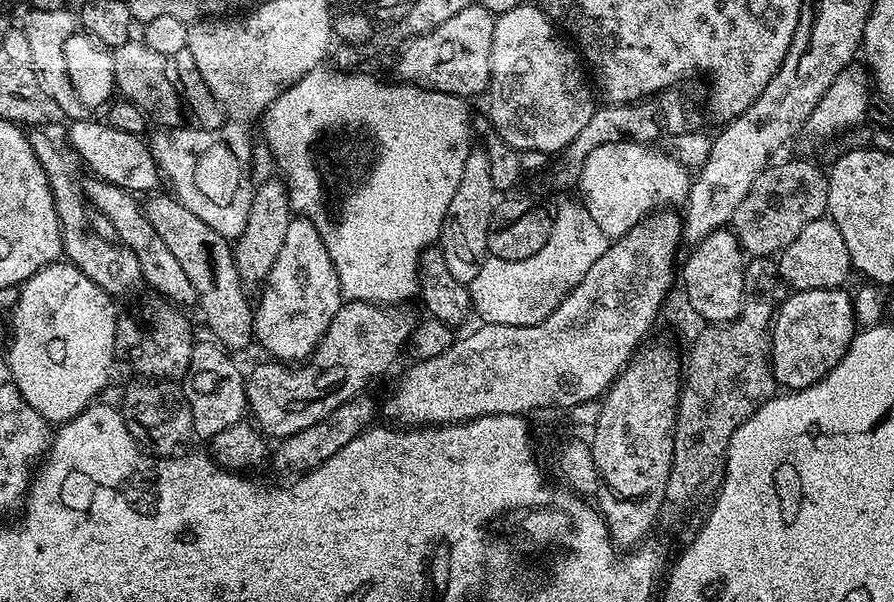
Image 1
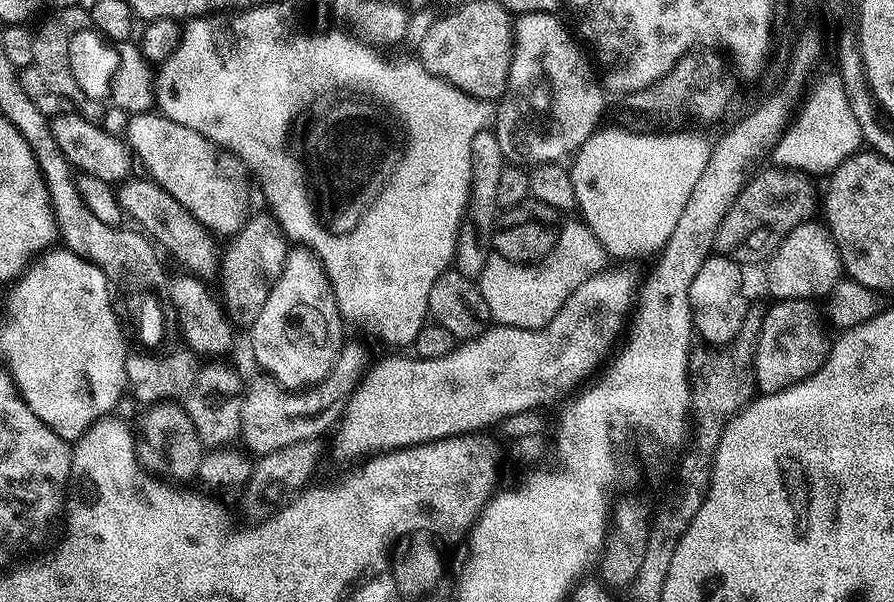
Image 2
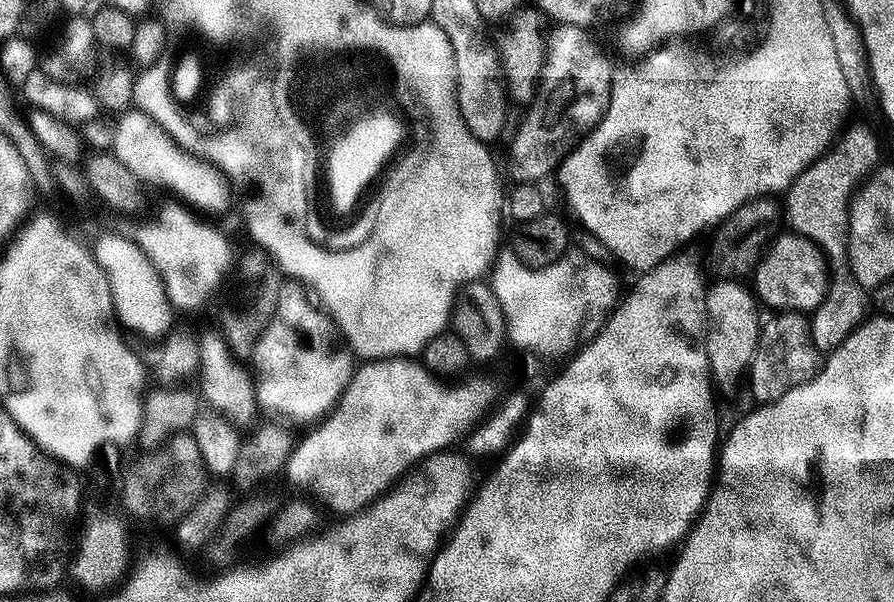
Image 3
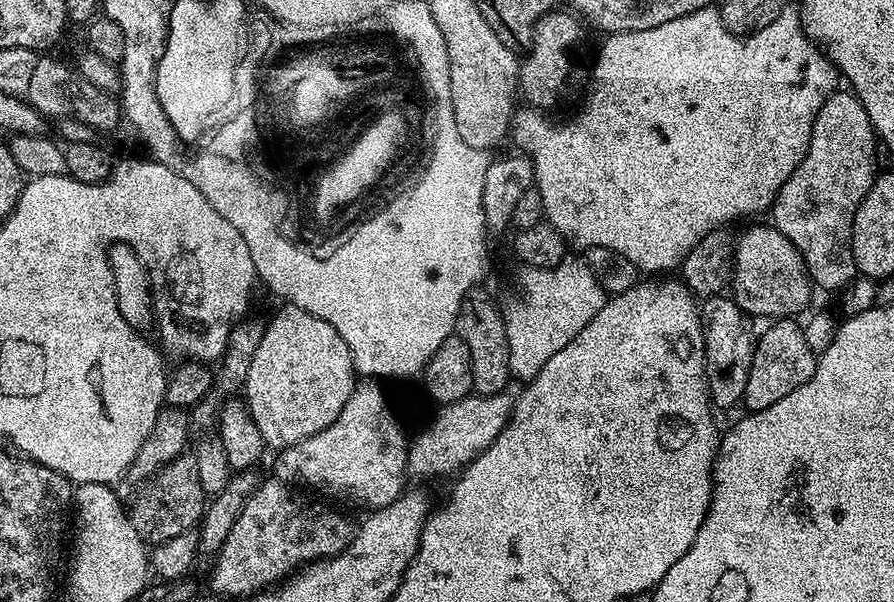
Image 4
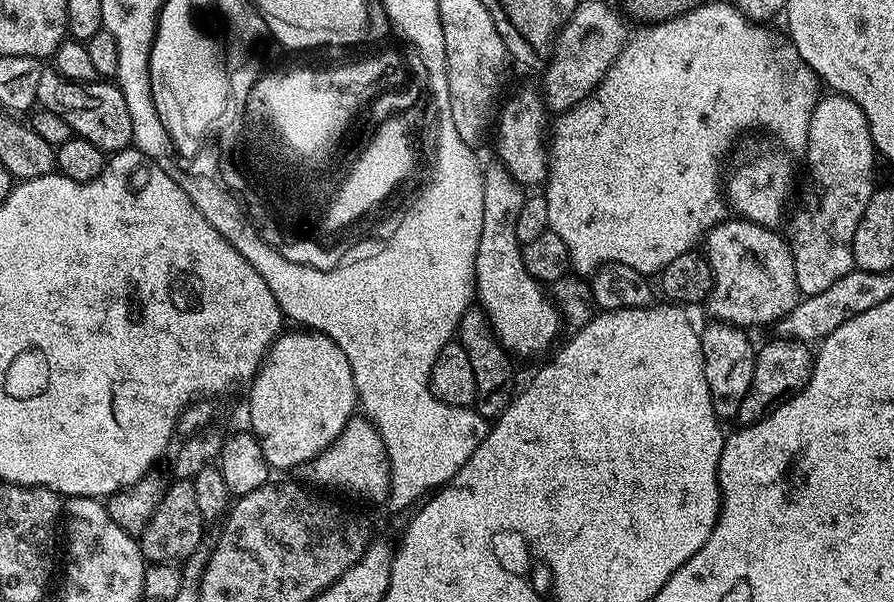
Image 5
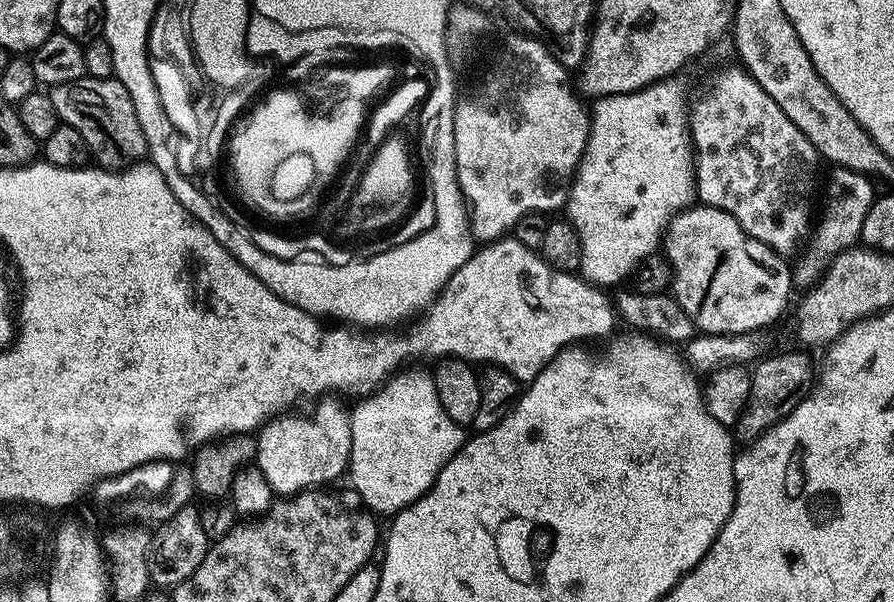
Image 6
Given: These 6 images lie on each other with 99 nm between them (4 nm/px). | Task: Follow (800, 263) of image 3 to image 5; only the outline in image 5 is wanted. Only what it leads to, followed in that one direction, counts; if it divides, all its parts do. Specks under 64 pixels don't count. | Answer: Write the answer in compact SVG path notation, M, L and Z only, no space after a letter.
M732 219L708 229L702 244L712 268L712 291L706 301L706 309L712 315L709 317L745 330L753 330L759 324L775 325L794 310L801 295L796 285L792 249L779 231L764 228L752 220Z

